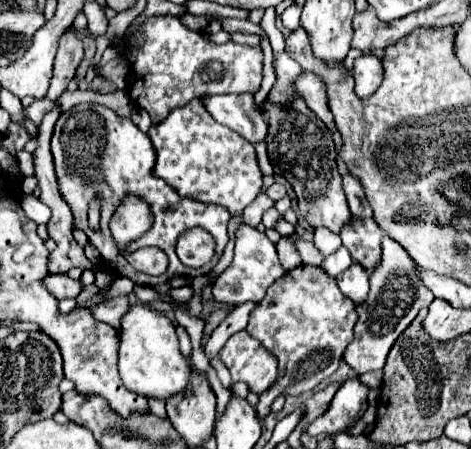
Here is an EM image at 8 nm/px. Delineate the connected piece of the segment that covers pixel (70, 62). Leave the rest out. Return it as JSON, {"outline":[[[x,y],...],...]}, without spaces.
{"outline":[[[71,26],[71,30],[67,30],[67,34],[63,34],[63,38],[59,38],[53,78],[51,78],[45,98],[57,100],[61,96],[61,92],[67,88],[69,80],[75,78],[75,72],[77,72],[81,60],[83,60],[83,42],[79,40],[77,32]]]}

